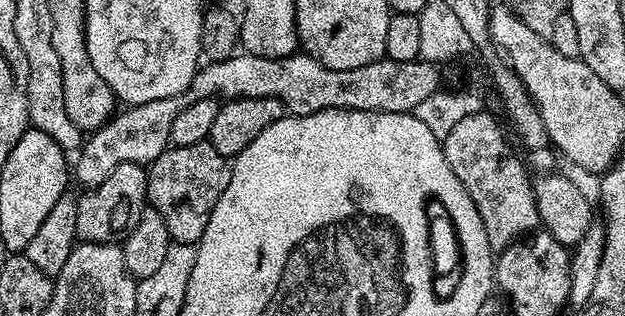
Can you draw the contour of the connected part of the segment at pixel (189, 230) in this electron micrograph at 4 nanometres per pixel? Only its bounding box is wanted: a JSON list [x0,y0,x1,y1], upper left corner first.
[146,139,231,245]

